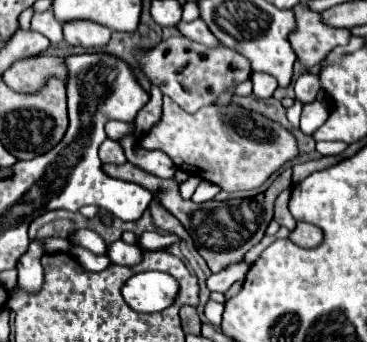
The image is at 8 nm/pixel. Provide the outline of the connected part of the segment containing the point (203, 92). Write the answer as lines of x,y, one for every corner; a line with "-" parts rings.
182,35
170,37
150,51
136,51
136,57
142,63
146,77
188,113
196,113
200,107
214,103
224,89
236,87
252,73
250,63
246,63
246,59
242,59
242,55
238,55
234,49
224,45
206,47

